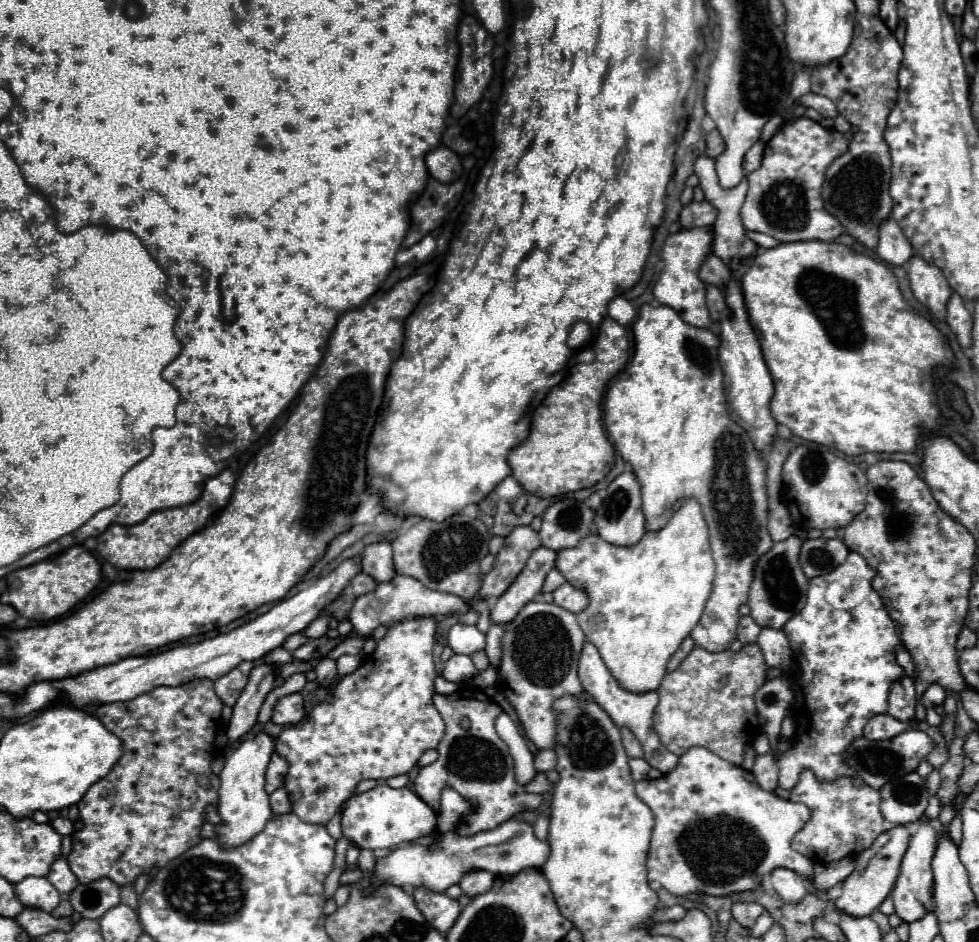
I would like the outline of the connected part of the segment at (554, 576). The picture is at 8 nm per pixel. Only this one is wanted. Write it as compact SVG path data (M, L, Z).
M551 570L545 578L545 584L543 584L543 592L553 592L555 588L559 588L561 584L565 582L565 578L557 572L557 570Z

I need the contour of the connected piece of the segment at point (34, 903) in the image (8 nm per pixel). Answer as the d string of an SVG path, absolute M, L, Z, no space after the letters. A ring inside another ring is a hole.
M29 876L23 882L13 884L13 890L15 890L17 898L23 902L23 906L27 906L27 908L51 912L61 902L61 894L55 890L55 886L51 886L51 882L47 878Z

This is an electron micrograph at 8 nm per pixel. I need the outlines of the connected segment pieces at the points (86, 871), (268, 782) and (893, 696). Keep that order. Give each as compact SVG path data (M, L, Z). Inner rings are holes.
M197 678L181 686L157 686L129 702L103 704L95 714L101 722L123 740L125 752L119 764L107 778L95 782L79 802L83 828L73 834L73 850L67 856L69 866L81 884L99 878L111 878L115 884L133 884L141 874L155 874L157 868L187 852L201 838L203 810L207 804L217 804L219 778L211 772L211 748L215 742L217 724L223 702L213 692L213 682ZM199 776L207 776L209 786L199 786Z
M271 754L271 762L269 762L267 772L265 772L265 790L267 790L267 794L271 794L273 790L283 786L285 772L287 772L287 762L279 754Z
M903 676L891 686L889 714L897 720L909 720L915 716L915 686L909 676Z

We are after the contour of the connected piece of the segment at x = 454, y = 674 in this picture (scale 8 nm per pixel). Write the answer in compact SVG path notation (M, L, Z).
M455 654L445 662L441 676L447 678L449 682L469 682L475 674L477 674L477 668L471 662L471 658L463 654Z

